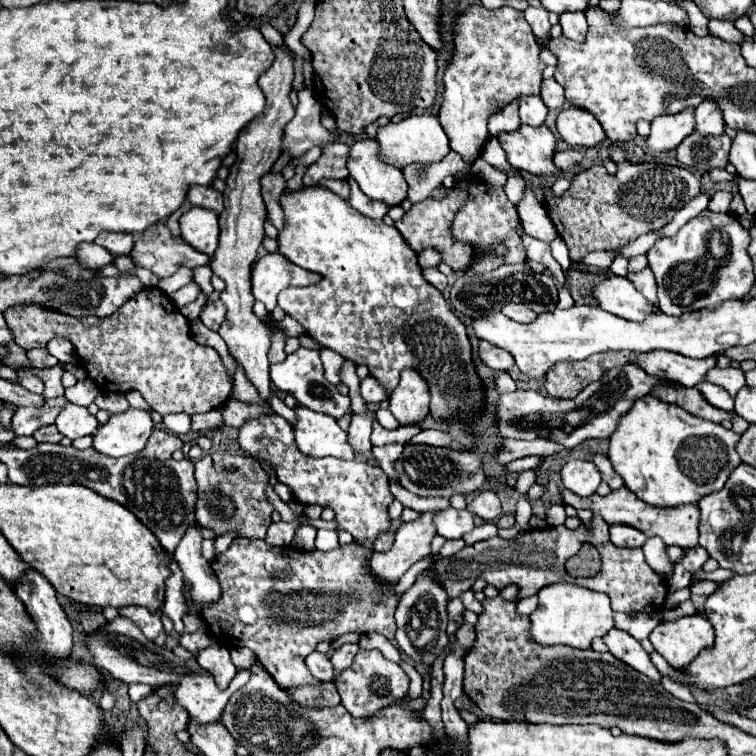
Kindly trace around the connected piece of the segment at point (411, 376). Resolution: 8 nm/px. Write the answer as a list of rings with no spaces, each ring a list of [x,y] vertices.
[[[403,369],[399,385],[389,397],[389,411],[401,425],[421,423],[429,415],[429,385],[415,369]]]

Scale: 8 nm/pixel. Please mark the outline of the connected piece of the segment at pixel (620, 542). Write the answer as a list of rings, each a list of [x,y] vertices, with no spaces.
[[[611,525],[609,529],[611,541],[617,547],[643,547],[647,537],[643,533],[637,533],[637,529],[629,529],[629,525]]]

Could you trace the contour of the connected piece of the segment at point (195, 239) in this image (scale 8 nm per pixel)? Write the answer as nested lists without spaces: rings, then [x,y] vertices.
[[[191,207],[181,217],[181,237],[201,253],[213,257],[219,241],[219,215]]]

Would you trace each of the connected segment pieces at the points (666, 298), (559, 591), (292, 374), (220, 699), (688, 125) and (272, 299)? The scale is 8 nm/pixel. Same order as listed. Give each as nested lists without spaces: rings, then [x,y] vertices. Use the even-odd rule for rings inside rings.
[[[709,209],[701,211],[697,217],[687,221],[673,237],[663,237],[663,239],[655,241],[655,245],[647,251],[647,261],[649,261],[649,269],[653,271],[653,275],[657,279],[657,287],[659,287],[657,295],[659,295],[661,313],[679,317],[681,313],[687,313],[687,311],[697,311],[697,309],[703,309],[709,305],[717,305],[721,301],[741,299],[743,295],[747,295],[749,289],[755,285],[753,265],[751,265],[751,257],[747,253],[749,241],[751,241],[749,231],[745,231],[741,227],[741,223],[737,221],[737,217],[733,213],[711,213]],[[713,235],[719,235],[719,241],[725,247],[725,255],[717,257],[711,251]]]
[[[557,583],[541,589],[538,596],[538,607],[531,619],[529,635],[541,645],[569,645],[575,649],[589,649],[595,637],[603,637],[613,627],[613,611],[609,597],[599,591],[591,591],[573,583]]]
[[[299,347],[295,353],[287,355],[285,361],[277,363],[277,365],[271,365],[271,383],[283,391],[283,393],[291,393],[297,401],[297,405],[301,407],[307,407],[311,411],[317,411],[317,413],[325,413],[325,415],[331,415],[335,419],[339,419],[341,415],[345,415],[349,411],[349,397],[341,395],[335,385],[331,385],[325,375],[323,375],[323,365],[321,365],[321,359],[319,359],[319,351],[313,351],[313,349],[305,349],[305,347]]]
[[[199,669],[199,671],[187,673],[181,679],[177,687],[177,701],[189,711],[189,717],[193,717],[195,721],[201,721],[201,723],[219,721],[229,697],[241,685],[245,685],[245,679],[249,679],[249,671],[239,669],[237,675],[227,685],[227,689],[219,689],[213,673]]]
[[[683,109],[675,115],[661,115],[653,121],[651,135],[647,139],[653,151],[671,151],[695,131],[695,109]]]
[[[267,253],[261,259],[255,261],[251,269],[251,293],[257,301],[265,305],[265,309],[271,313],[277,305],[277,295],[295,285],[295,287],[307,287],[315,285],[321,275],[313,271],[305,271],[285,257],[279,257],[279,253]]]

